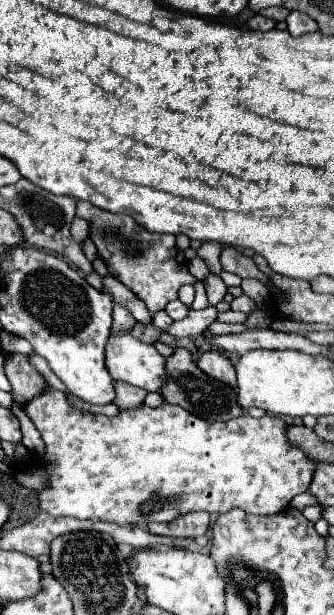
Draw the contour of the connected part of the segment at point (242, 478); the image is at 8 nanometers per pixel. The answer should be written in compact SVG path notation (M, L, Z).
M50 390L48 394L42 394L40 398L32 400L26 408L24 408L26 416L34 422L34 426L38 428L38 432L42 434L42 440L46 442L46 456L40 460L44 464L44 470L50 474L50 488L40 492L40 508L52 516L74 516L80 520L92 518L92 520L106 520L106 522L116 522L116 524L148 524L148 522L170 522L182 514L194 512L194 510L206 510L210 514L224 514L232 508L242 508L244 512L250 514L276 514L282 512L284 508L288 508L290 500L302 492L308 490L310 482L312 482L312 474L316 468L316 460L312 460L308 454L304 454L298 446L290 444L286 440L286 430L288 424L276 416L264 416L264 418L252 418L250 414L244 414L240 418L232 418L228 422L206 422L186 410L182 410L180 406L172 406L162 402L158 408L150 408L146 404L138 406L138 408L130 408L120 412L114 418L108 418L104 414L90 414L90 412L82 412L76 410L68 404L66 396L58 390Z

